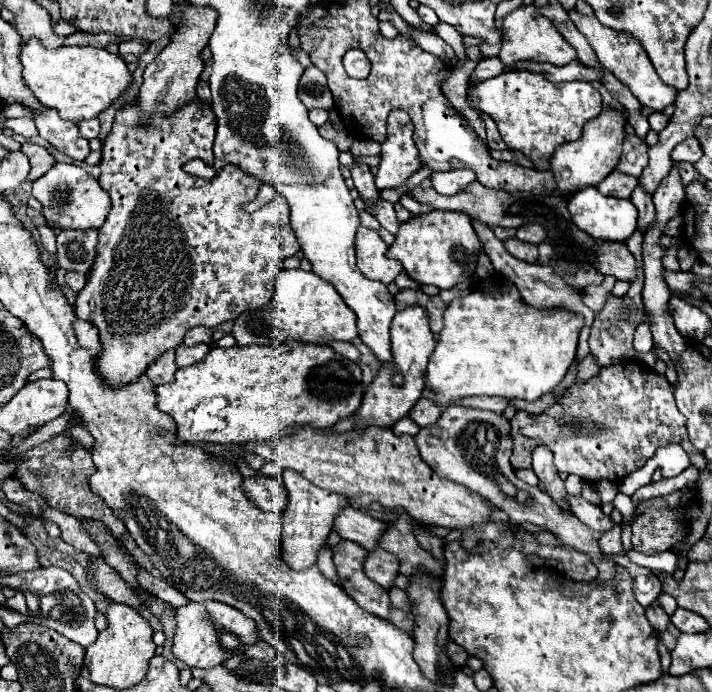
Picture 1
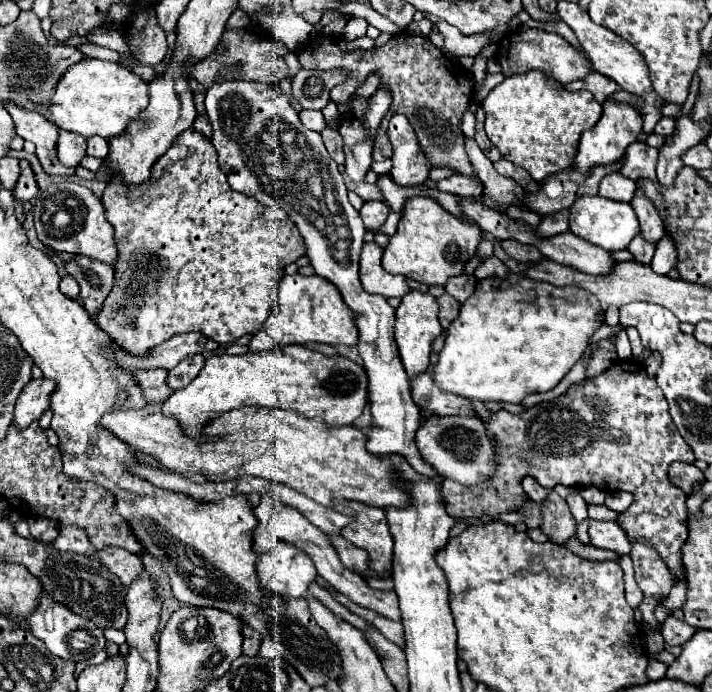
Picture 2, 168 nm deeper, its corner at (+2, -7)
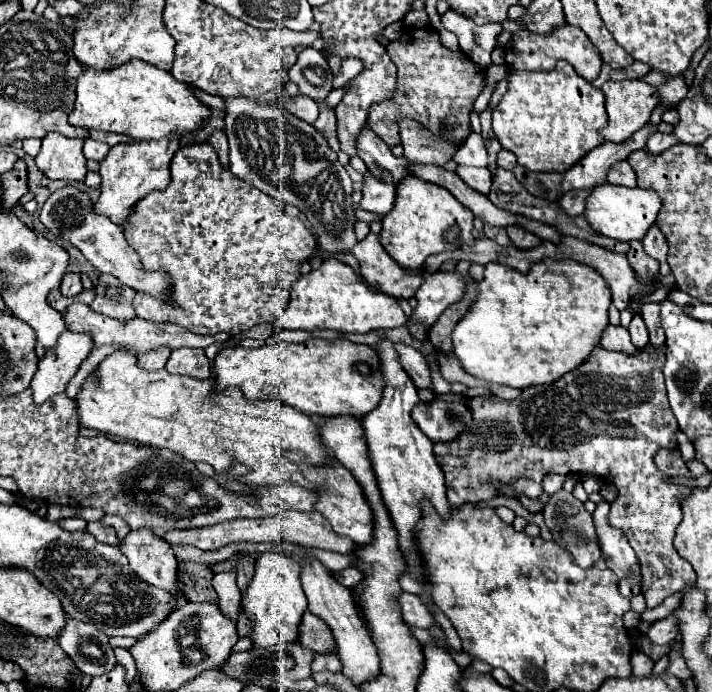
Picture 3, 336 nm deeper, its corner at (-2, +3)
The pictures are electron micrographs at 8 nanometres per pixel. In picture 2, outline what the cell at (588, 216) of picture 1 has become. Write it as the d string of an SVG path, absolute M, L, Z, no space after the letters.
M582 196L578 198L570 208L570 230L584 238L590 244L596 244L604 250L624 250L628 248L630 240L640 232L638 218L634 214L634 208L628 202L614 202L602 196Z

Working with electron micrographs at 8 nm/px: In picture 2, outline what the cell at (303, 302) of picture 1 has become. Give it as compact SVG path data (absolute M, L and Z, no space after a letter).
M284 276L280 284L280 308L274 310L260 332L256 332L248 344L252 352L264 352L282 348L288 344L304 342L322 342L322 344L358 344L358 326L354 312L342 300L338 288L332 282L326 282L320 276Z

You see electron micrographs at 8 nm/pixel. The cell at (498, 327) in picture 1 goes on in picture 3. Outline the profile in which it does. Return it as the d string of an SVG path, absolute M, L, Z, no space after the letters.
M546 258L546 260L538 262L538 264L534 264L528 274L522 274L522 272L518 272L518 270L510 268L510 266L504 266L504 264L490 262L490 264L486 264L486 272L484 272L482 282L478 282L478 298L476 298L476 302L472 304L468 314L464 314L460 318L460 322L456 324L456 328L452 332L454 354L460 360L464 372L468 372L474 378L486 380L488 384L504 384L504 386L520 388L520 390L528 388L528 386L534 386L534 384L550 384L550 382L556 382L558 378L562 378L564 374L568 374L570 370L574 370L576 366L580 366L590 356L590 352L596 348L596 344L600 340L602 330L608 326L608 306L610 304L612 304L610 290L608 290L608 284L604 282L604 278L594 268L578 264L576 260L558 260L556 262L556 260Z

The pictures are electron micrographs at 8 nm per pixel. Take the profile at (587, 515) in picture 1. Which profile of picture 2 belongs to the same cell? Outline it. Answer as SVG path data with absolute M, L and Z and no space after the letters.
M590 520L590 544L602 550L612 550L618 556L630 554L632 546L616 522L598 522L598 520Z

